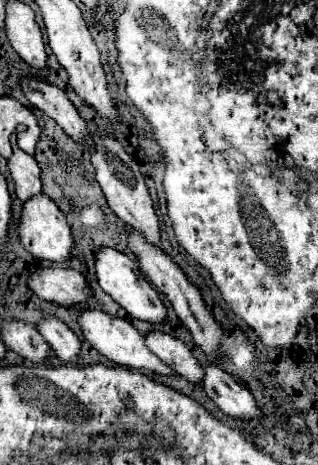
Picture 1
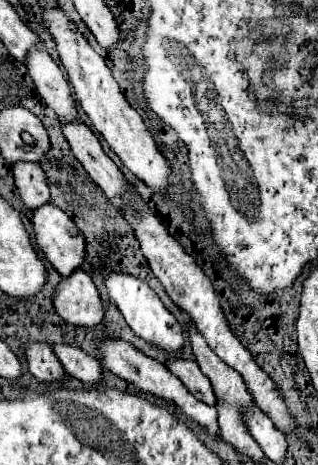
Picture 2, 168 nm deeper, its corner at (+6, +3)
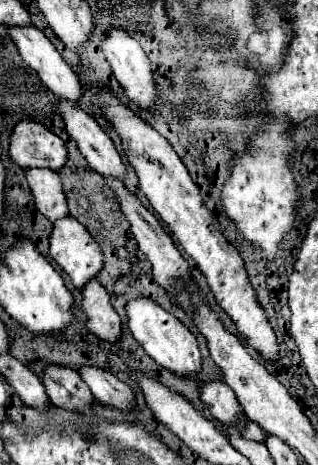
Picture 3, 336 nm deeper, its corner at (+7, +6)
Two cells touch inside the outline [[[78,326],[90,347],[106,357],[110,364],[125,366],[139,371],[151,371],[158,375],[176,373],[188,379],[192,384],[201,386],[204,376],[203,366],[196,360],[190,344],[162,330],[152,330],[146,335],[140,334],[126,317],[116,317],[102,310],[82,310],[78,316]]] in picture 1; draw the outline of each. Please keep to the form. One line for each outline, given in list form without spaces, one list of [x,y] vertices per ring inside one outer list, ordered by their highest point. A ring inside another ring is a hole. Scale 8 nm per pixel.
[[[87,309],[80,312],[77,320],[81,333],[90,344],[90,347],[106,357],[110,364],[125,366],[125,368],[143,372],[151,371],[158,375],[171,375],[173,373],[167,364],[164,364],[158,356],[154,355],[146,347],[144,336],[136,328],[133,328],[126,317],[111,316],[106,312],[102,312],[102,310]]]
[[[152,330],[144,335],[146,347],[167,364],[173,373],[201,386],[204,376],[203,366],[196,360],[190,344],[162,330]]]

